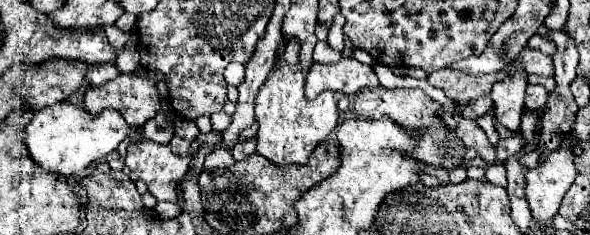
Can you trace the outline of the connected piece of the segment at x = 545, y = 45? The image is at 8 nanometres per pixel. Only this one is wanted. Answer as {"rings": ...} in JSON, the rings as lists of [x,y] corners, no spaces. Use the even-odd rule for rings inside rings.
{"rings":[[[535,34],[535,36],[529,40],[527,46],[533,48],[533,50],[539,50],[539,52],[543,52],[543,54],[549,54],[549,56],[553,56],[553,52],[557,50],[557,46],[555,46],[549,38],[539,36],[539,34]]]}

